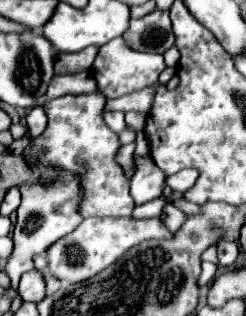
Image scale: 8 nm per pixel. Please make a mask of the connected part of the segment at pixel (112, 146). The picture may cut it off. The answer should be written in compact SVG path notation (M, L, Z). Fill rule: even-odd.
M100 92L80 94L80 96L58 96L54 100L48 100L42 106L48 116L48 128L38 138L32 138L26 150L22 152L24 160L36 172L36 178L40 178L44 184L58 182L62 178L62 172L72 172L78 178L78 184L82 188L82 200L78 206L78 214L82 214L84 218L88 216L132 216L132 210L136 206L130 196L130 178L124 174L122 166L116 160L116 154L122 148L122 144L120 144L118 134L112 132L108 124L104 122L104 106L106 106L106 98Z

